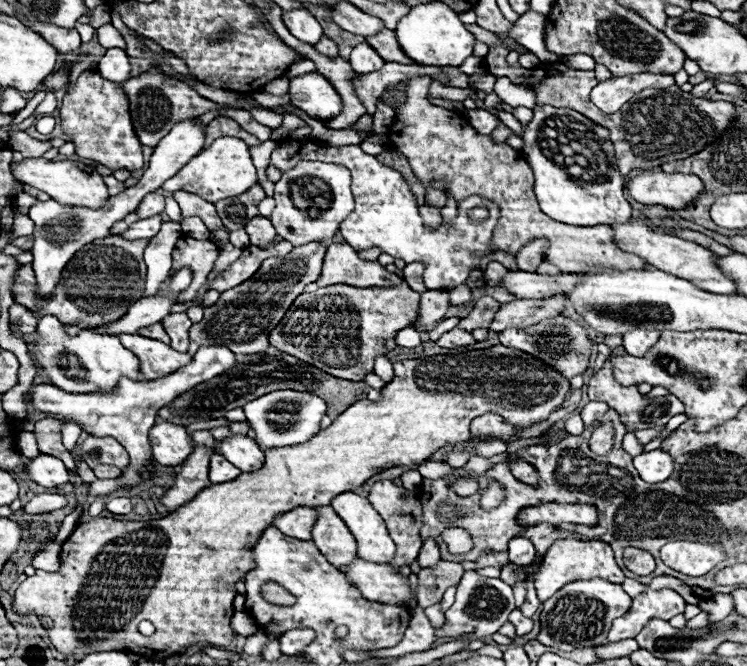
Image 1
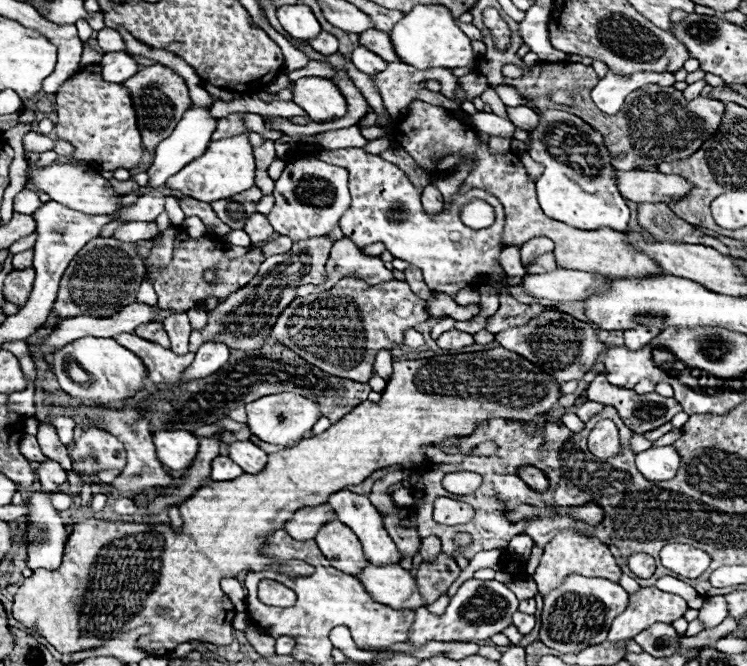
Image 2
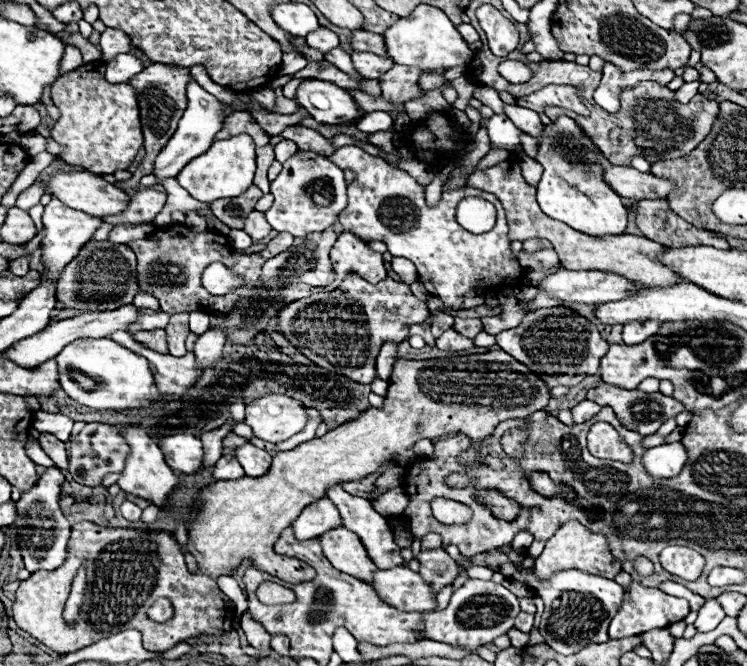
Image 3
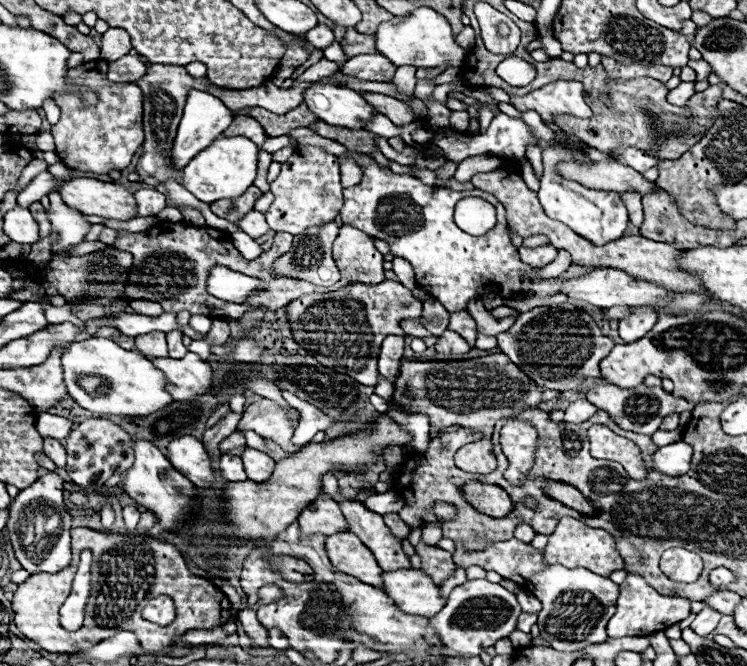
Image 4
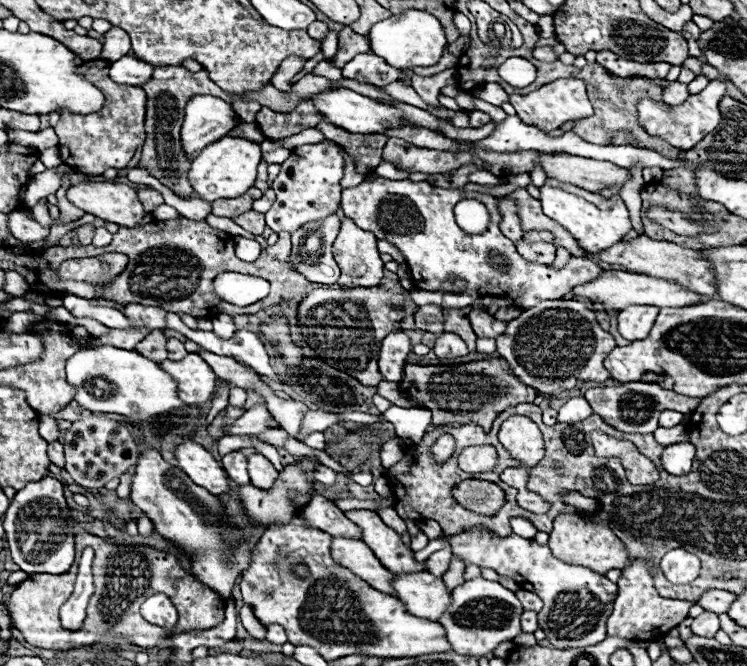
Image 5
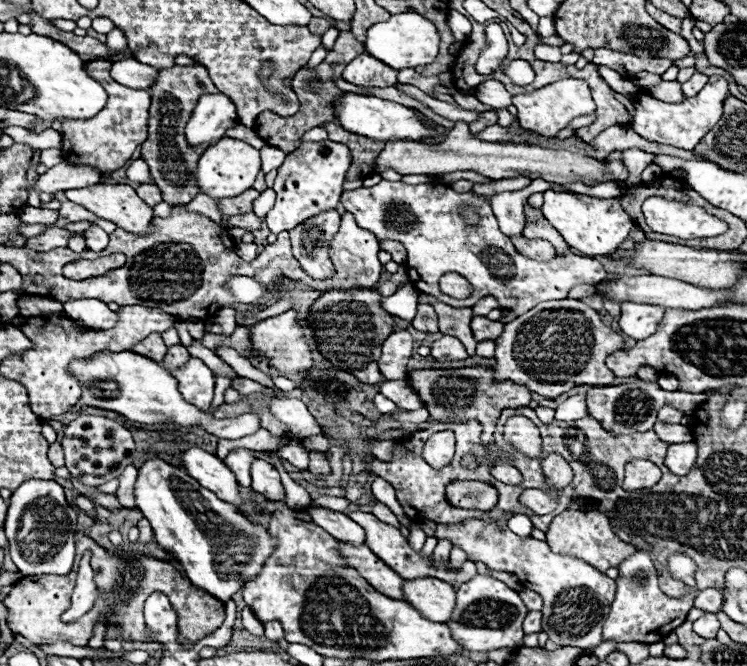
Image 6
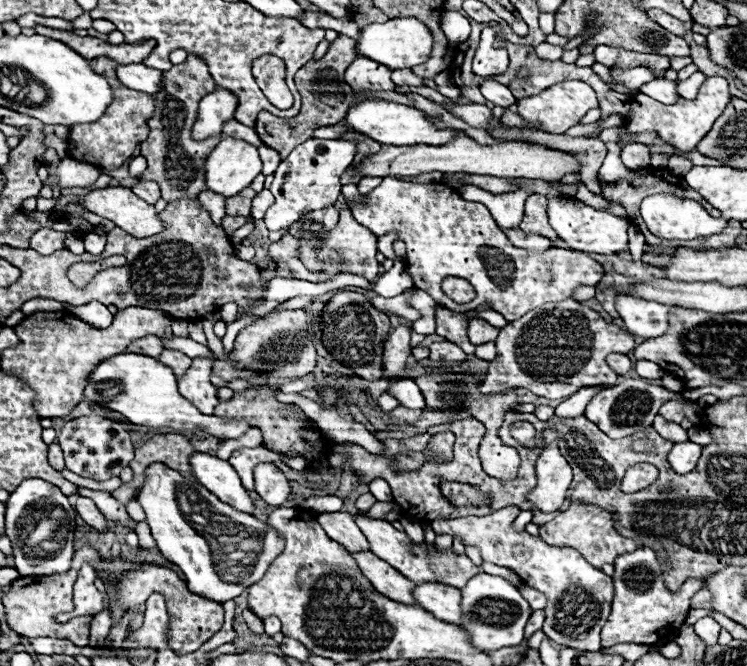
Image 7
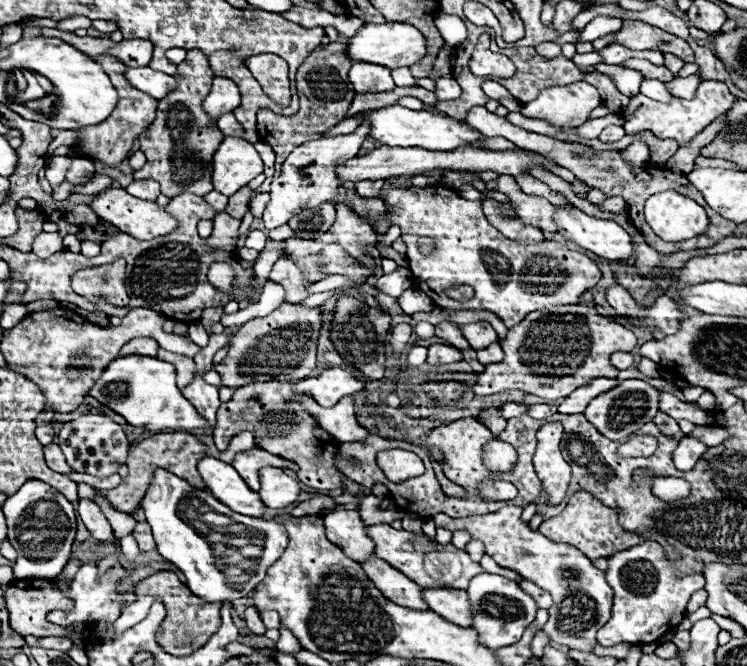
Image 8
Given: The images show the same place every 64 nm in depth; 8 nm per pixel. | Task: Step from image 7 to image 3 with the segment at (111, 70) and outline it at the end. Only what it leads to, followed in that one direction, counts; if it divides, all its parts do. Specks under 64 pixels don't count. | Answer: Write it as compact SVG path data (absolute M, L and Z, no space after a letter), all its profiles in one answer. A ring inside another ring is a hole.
M104 60L82 64L52 84L52 100L60 108L60 120L52 128L52 138L62 146L58 156L70 166L82 166L100 176L126 170L144 142L136 90L130 84L106 82L104 68Z

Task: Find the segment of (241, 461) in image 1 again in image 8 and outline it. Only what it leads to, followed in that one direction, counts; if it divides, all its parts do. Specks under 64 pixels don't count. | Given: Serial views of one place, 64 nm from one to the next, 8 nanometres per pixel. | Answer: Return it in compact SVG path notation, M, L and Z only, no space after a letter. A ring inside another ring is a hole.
M270 466L262 468L260 482L262 482L262 488L258 494L262 496L268 508L280 510L280 508L288 508L298 502L302 488L294 478L284 474L284 470L270 468Z

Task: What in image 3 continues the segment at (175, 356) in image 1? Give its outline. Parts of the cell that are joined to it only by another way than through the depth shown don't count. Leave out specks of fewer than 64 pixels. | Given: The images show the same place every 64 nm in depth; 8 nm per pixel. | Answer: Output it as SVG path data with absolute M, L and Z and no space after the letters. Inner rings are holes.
M124 330L114 332L110 338L116 340L118 344L124 344L126 348L132 348L132 352L148 358L150 368L156 374L158 388L164 394L184 396L186 390L192 388L202 378L202 370L200 370L196 356L192 352L188 352L186 356L180 356L180 358L170 356L170 354L158 354L158 352L152 352L152 350L144 348L142 344L138 344Z

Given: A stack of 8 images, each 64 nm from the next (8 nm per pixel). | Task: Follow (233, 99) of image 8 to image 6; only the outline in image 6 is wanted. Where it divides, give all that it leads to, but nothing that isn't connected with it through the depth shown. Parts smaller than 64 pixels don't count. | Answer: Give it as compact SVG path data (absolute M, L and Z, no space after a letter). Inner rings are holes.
M204 94L190 116L186 138L192 146L220 140L226 130L236 124L236 120L236 106L226 94Z

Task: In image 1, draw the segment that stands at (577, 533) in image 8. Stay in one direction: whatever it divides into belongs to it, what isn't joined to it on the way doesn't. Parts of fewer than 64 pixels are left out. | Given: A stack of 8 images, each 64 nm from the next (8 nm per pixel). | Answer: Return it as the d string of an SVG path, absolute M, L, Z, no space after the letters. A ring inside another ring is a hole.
M566 536L566 538L558 538L544 554L542 564L534 578L534 586L536 586L538 598L548 600L548 596L554 596L556 590L560 590L564 584L568 584L572 580L590 580L590 578L604 578L614 584L624 582L624 574L618 568L618 564L614 562L614 552L606 542L580 540L574 536Z

